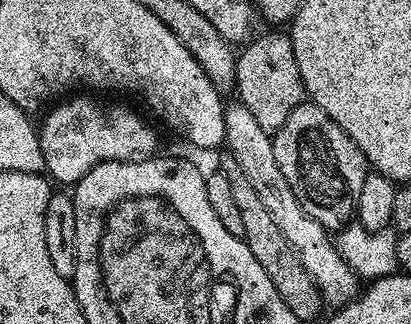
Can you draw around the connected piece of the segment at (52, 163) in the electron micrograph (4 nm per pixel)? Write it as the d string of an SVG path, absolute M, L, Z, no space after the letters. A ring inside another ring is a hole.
M72 97L57 103L62 105L54 104L54 109L39 121L45 169L54 182L62 181L65 187L72 187L99 163L135 161L158 152L156 131L135 110L125 105L100 105L89 97Z

